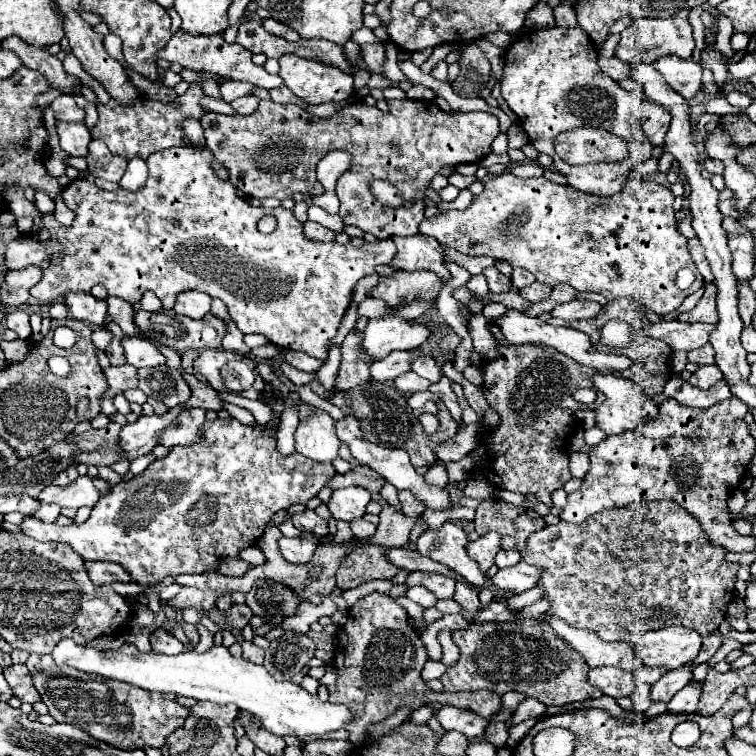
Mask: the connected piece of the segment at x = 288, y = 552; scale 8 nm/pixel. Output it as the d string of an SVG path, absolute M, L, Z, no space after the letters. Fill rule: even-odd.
M316 535L296 537L296 539L286 539L286 537L280 539L282 557L284 557L288 563L296 563L296 565L308 563L308 561L312 559L316 547L318 547L318 537L316 537Z

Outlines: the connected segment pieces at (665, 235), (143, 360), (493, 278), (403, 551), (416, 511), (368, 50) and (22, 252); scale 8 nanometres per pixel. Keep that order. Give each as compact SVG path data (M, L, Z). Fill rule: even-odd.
M510 171L484 181L484 191L474 197L468 209L442 211L434 217L424 217L418 231L434 237L440 245L456 249L470 257L492 257L496 261L508 261L512 267L528 269L536 281L550 287L570 285L576 291L592 291L604 295L608 301L620 297L632 297L654 313L664 315L676 311L682 301L704 285L688 249L686 237L678 233L674 219L674 195L668 187L648 179L632 179L624 189L612 197L596 197L576 191L568 185L556 185L546 177L520 179ZM680 269L692 269L696 279L688 289L678 289L676 273Z
M126 337L122 339L122 347L124 347L126 361L134 367L156 367L166 363L158 347L144 337Z
M488 267L484 271L484 277L488 279L488 289L492 293L506 293L506 291L512 289L512 285L510 285L512 281L508 277L504 277L496 267Z
M400 547L400 549L390 549L386 553L386 557L406 569L406 571L422 571L422 573L436 573L436 575L444 575L444 577L450 577L454 581L464 581L460 577L456 577L456 573L452 573L452 569L448 569L446 565L440 565L436 561L432 561L430 557L422 557L418 551L412 551L412 549L406 549L406 547Z
M398 491L398 499L400 499L400 511L406 515L406 517L420 517L424 513L424 505L410 493L410 491Z
M382 43L362 45L362 55L364 55L368 71L382 75L382 67L386 63L386 49L384 49L384 45Z
M172 147L168 151L158 151L158 153L152 153L148 159L146 159L146 165L148 165L148 181L146 185L140 189L140 191L126 191L126 189L116 189L116 191L104 191L104 189L98 189L94 183L88 183L86 179L74 179L74 183L70 183L68 189L62 191L62 197L64 197L64 203L68 209L76 209L76 219L70 227L64 227L60 225L54 215L44 215L42 217L42 229L38 231L32 231L32 233L26 233L26 235L18 235L16 239L12 239L6 247L6 253L4 253L4 259L6 259L6 271L16 271L16 269L24 269L24 267L30 267L30 265L36 265L42 269L42 281L38 281L30 295L38 301L38 303L54 303L64 299L64 293L68 291L80 291L80 293L90 293L90 289L94 285L104 285L108 289L110 295L114 297L120 297L124 301L128 301L130 305L138 303L142 299L142 295L146 291L152 291L160 301L162 301L162 307L164 309L172 309L172 305L176 303L176 295L180 291L188 291L188 289L194 289L194 291L204 291L208 293L210 297L218 297L224 301L224 305L228 307L228 313L230 317L236 321L238 329L242 333L262 333L270 343L278 345L278 347L284 347L284 349L294 349L294 351L304 351L312 357L318 357L318 359L326 359L328 357L328 339L332 339L338 331L338 325L350 305L350 299L352 299L352 289L354 285L358 283L358 279L366 277L366 275L372 275L374 273L374 267L380 265L380 263L388 263L392 261L395 255L395 245L391 238L382 239L378 243L366 243L362 247L354 247L354 245L338 245L338 243L316 243L316 241L308 241L304 237L304 231L302 231L302 223L298 223L292 215L292 211L286 211L282 207L278 209L270 209L268 215L274 215L276 221L280 221L282 225L276 225L276 231L270 233L270 235L264 235L258 231L258 221L266 215L266 209L262 207L254 207L250 205L248 201L244 201L242 197L236 195L236 189L232 187L232 183L228 181L222 181L214 175L212 171L212 153L208 149L204 151L198 151L198 149L192 149L192 147Z

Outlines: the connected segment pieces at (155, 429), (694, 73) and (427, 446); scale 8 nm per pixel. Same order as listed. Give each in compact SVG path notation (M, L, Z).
M180 405L172 407L166 415L152 415L146 417L142 415L136 423L126 423L120 431L118 447L120 447L120 457L126 461L132 461L136 457L148 455L154 445L158 443L158 435L174 423L174 419L182 413L184 409Z
M662 57L654 67L664 75L668 85L684 99L692 99L702 89L702 67L694 59Z
M368 381L368 383L360 385L360 387L350 389L350 391L336 391L334 395L330 395L330 403L334 403L346 415L352 415L352 417L356 417L360 421L360 429L364 433L364 439L368 439L372 443L380 443L380 445L390 447L390 449L396 449L396 447L404 449L410 455L412 465L416 469L436 461L434 447L438 443L446 441L446 439L452 439L454 433L458 431L458 423L452 419L446 405L442 401L436 401L436 405L438 405L436 417L440 421L440 427L432 435L426 435L420 421L418 421L418 417L412 413L406 397L390 383Z

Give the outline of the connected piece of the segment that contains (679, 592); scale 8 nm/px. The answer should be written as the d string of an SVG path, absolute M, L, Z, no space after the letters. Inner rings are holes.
M638 501L636 505L626 505L626 507L620 507L620 509L612 509L612 511L608 509L604 513L596 513L596 515L588 517L582 523L566 523L566 521L560 521L558 525L550 525L550 527L544 527L544 529L532 533L532 537L528 537L528 543L526 543L524 551L522 551L522 561L526 561L526 563L536 565L536 567L542 569L538 587L544 591L542 597L550 601L548 615L560 617L562 621L566 621L572 627L580 627L580 629L594 631L594 633L598 633L598 637L602 641L634 643L644 633L656 631L656 629L664 629L666 625L684 625L688 629L698 631L702 637L714 633L720 627L720 623L724 621L728 603L734 599L734 591L736 591L734 583L736 583L738 565L726 561L726 553L728 551L712 545L704 537L704 531L700 529L700 523L690 513L684 513L684 509L680 509L680 505L676 505L674 501Z

